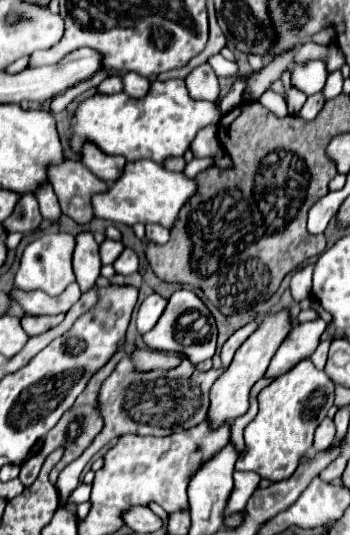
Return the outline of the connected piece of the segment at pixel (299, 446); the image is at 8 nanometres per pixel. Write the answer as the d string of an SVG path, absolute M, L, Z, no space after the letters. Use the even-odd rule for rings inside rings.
M308 359L300 361L288 373L280 375L258 395L260 411L256 419L244 429L244 453L236 463L236 471L254 471L270 483L292 477L300 459L312 449L314 433L328 417L328 409L334 405L334 383L324 371L316 369Z

